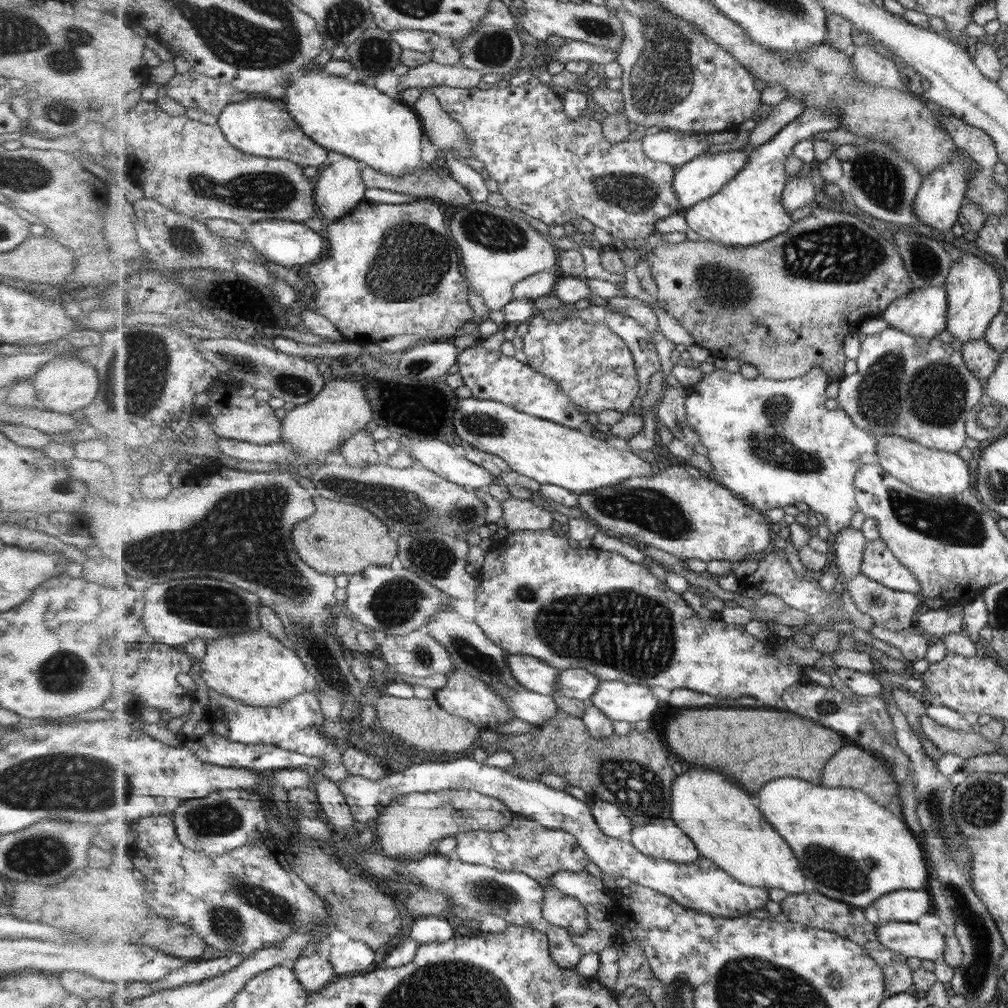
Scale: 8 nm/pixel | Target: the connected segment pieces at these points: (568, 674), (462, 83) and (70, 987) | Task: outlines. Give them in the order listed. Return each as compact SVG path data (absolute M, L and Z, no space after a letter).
M585 669L559 670L558 691L554 696L568 696L579 700L587 700L595 694L602 681Z
M431 61L427 64L410 68L399 78L397 90L408 88L429 89L433 86L452 86L453 88L472 89L479 86L483 74L471 70L462 62L457 66L449 66L440 62Z
M63 972L58 975L58 981L69 994L79 995L81 1000L91 998L107 999L114 992L117 992L118 983L108 983L77 974L77 972Z

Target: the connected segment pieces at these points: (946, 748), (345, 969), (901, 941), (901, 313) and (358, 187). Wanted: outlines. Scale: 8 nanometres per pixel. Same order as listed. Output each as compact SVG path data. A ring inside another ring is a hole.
M925 714L920 717L920 726L926 738L941 752L959 755L964 760L980 754L993 754L998 747L998 741L988 741L975 728L971 732L961 732L947 728Z
M329 920L329 928L331 928L331 936L329 936L330 950L329 959L332 962L336 974L355 974L355 972L369 972L372 967L378 965L379 957L375 954L375 950L369 947L365 942L360 942L355 939L351 940L345 932L335 928L335 924Z
M897 921L879 925L877 939L897 954L933 962L943 960L947 940L938 928L925 931L919 924Z
M945 286L914 289L907 296L896 299L882 314L889 326L915 338L933 339L947 328L948 294Z
M344 156L322 170L314 198L325 219L335 221L365 200L367 186L361 176L363 162Z

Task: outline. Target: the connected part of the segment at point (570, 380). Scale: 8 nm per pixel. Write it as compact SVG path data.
M537 314L523 337L522 351L529 366L558 382L565 394L589 413L615 410L627 414L639 396L641 388L634 355L607 325L587 324L580 318L567 318L563 323L555 323Z

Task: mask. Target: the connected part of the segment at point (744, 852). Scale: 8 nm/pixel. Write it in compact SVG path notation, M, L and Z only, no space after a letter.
M691 768L677 778L672 788L672 820L693 840L700 853L713 860L721 869L729 872L737 881L757 888L781 888L789 895L805 893L807 886L800 859L789 844L777 833L765 815L757 808L759 798L753 800L749 792L731 784L721 772Z

